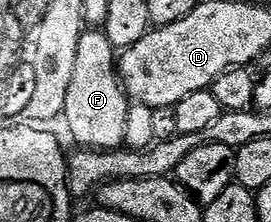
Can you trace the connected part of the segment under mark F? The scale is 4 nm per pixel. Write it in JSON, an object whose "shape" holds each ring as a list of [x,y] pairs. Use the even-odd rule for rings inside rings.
{"shape":[[[86,29],[76,49],[76,65],[68,85],[68,101],[64,112],[66,127],[82,149],[112,151],[124,144],[124,125],[128,125],[128,109],[132,106],[118,77],[116,48],[105,30]]]}

